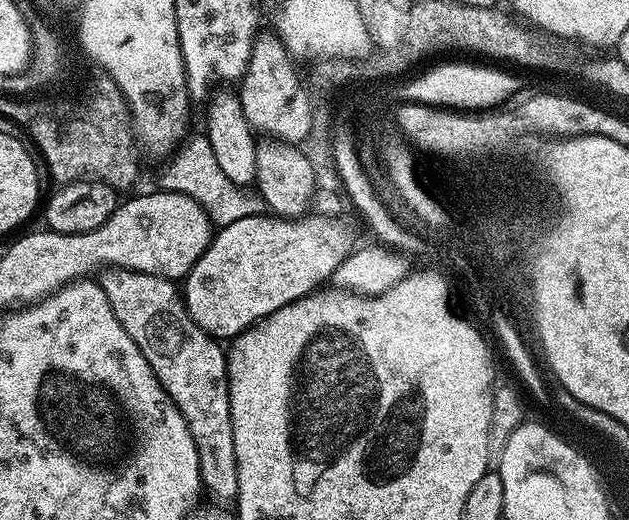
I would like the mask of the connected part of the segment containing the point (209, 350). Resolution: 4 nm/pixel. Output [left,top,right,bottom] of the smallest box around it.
[97,267,238,503]

